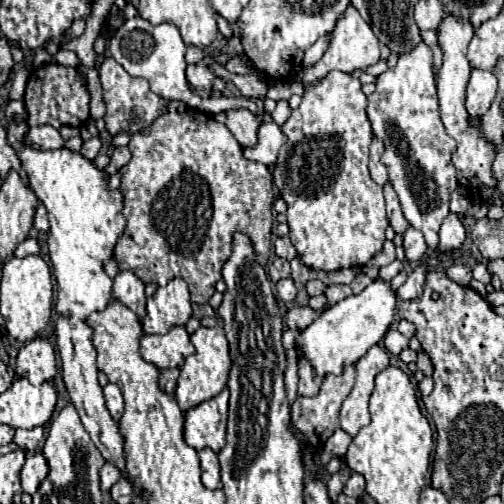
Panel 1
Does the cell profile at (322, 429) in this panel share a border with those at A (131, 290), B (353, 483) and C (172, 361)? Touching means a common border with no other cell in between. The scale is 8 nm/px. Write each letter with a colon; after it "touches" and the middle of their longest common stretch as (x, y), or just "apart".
A: apart
B: apart
C: apart

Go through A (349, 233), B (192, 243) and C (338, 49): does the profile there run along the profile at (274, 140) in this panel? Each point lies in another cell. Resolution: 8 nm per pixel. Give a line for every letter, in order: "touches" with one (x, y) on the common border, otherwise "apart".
A: touches (281, 146)
B: touches (254, 161)
C: apart

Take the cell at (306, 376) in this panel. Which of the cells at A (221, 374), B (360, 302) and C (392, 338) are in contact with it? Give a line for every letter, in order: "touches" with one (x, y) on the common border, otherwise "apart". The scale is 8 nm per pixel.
A: apart
B: touches (311, 367)
C: apart

